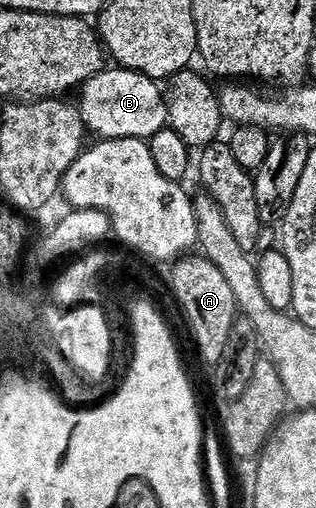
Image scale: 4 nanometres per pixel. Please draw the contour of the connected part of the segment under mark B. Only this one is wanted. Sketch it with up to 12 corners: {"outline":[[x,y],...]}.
{"outline":[[107,67],[77,108],[96,138],[150,139],[168,128],[160,82]]}

